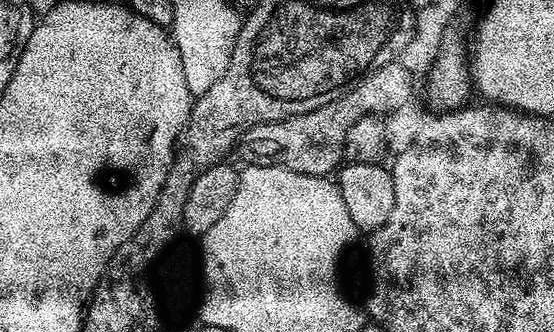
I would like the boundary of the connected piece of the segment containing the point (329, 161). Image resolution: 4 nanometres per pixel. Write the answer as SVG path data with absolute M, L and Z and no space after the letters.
M398 61L381 63L378 69L369 71L345 95L322 105L318 109L282 121L259 123L248 128L238 140L238 155L240 151L241 157L245 159L243 162L250 167L281 167L282 169L290 169L294 173L331 176L341 166L344 159L344 142L346 141L346 133L350 133L350 125L362 121L362 117L367 115L388 117L391 111L402 110L412 95L412 81L414 81L414 75L404 69Z

